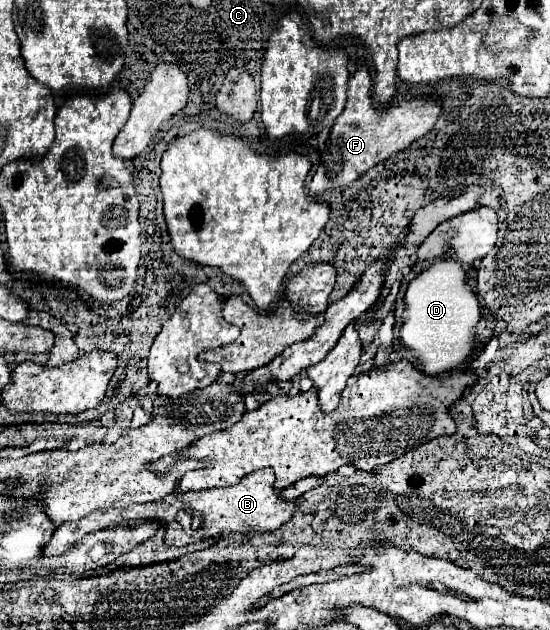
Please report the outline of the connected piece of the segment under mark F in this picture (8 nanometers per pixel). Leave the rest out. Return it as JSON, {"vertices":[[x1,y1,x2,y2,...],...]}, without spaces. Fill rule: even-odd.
{"vertices":[[360,67,356,75,350,77,348,81,348,103,330,131,326,149,320,157,320,165,310,183,312,195,320,195,330,189,340,189,346,183,354,183,370,167,382,163,392,155,398,155,412,141,426,135,434,127,438,113,436,101,428,103,424,99,414,99,398,105,386,105,386,111,380,111,384,109,384,105,376,105,372,101,370,89,372,89,370,73,366,67]]}

